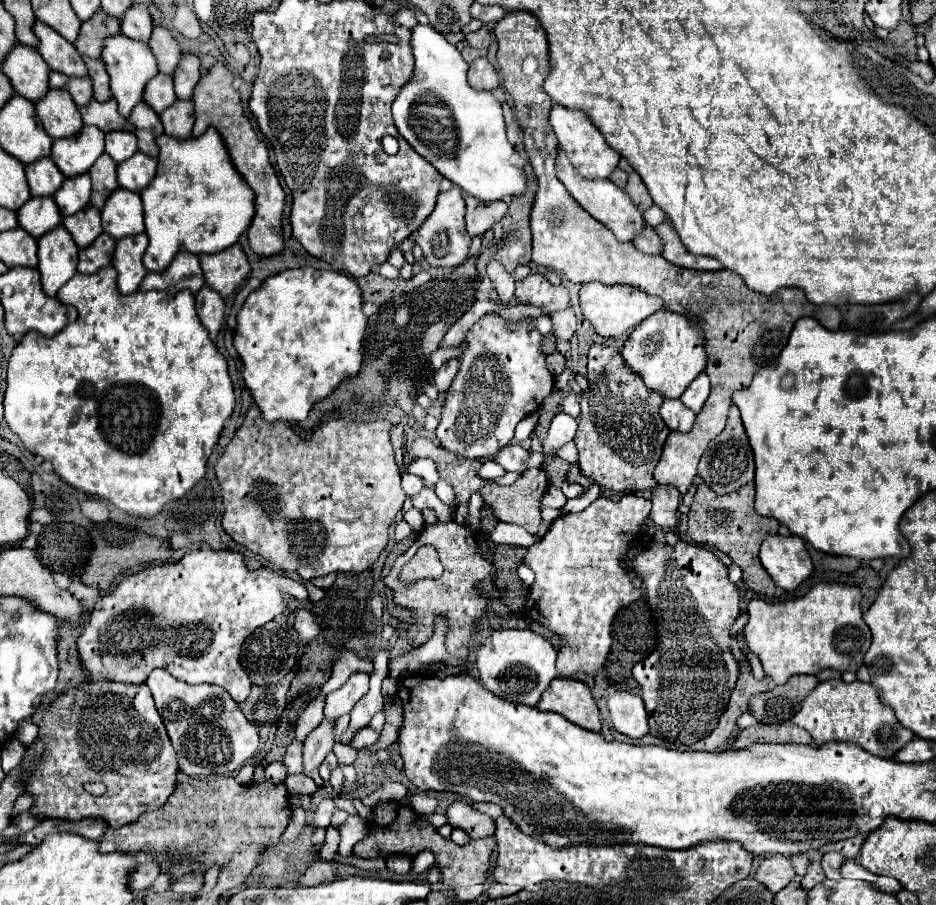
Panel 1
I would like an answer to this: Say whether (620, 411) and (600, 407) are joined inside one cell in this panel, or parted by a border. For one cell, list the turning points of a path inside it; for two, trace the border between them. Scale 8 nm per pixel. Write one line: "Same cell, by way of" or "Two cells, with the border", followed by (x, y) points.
Same cell, by way of (609, 413)

